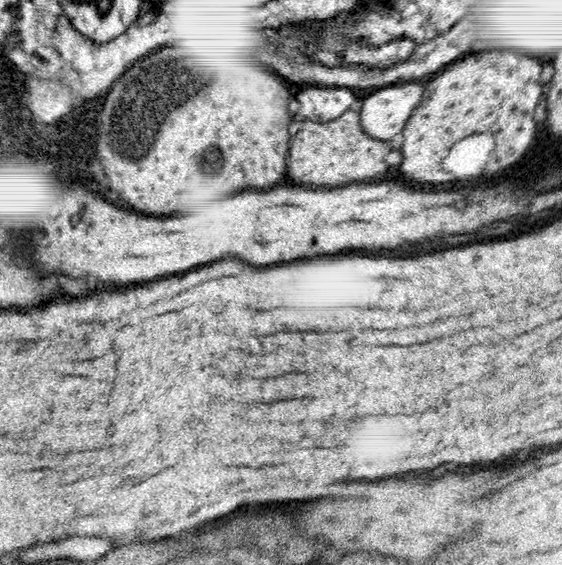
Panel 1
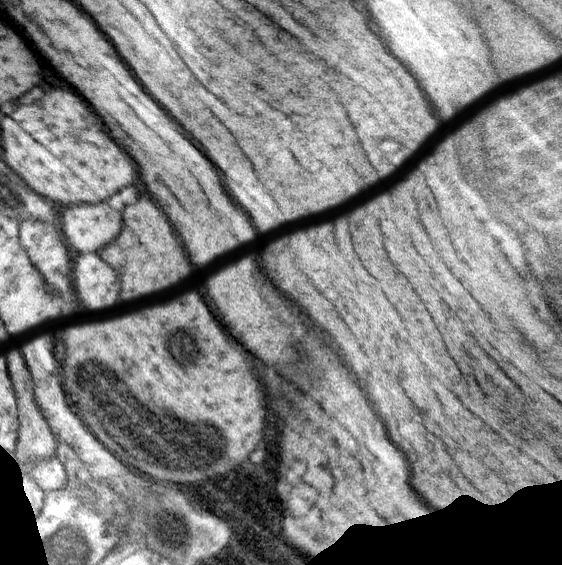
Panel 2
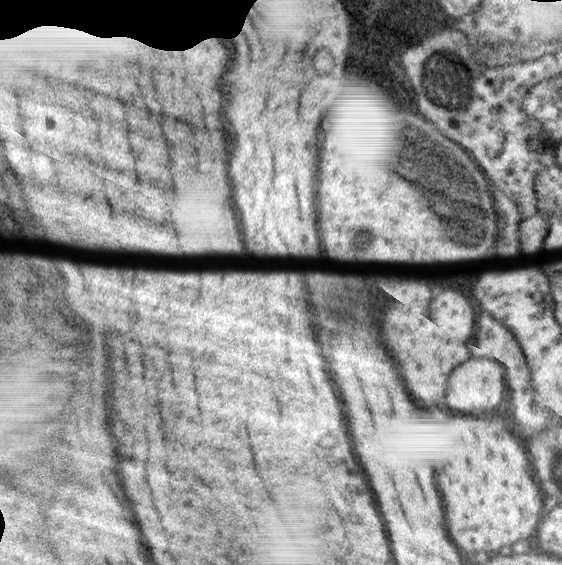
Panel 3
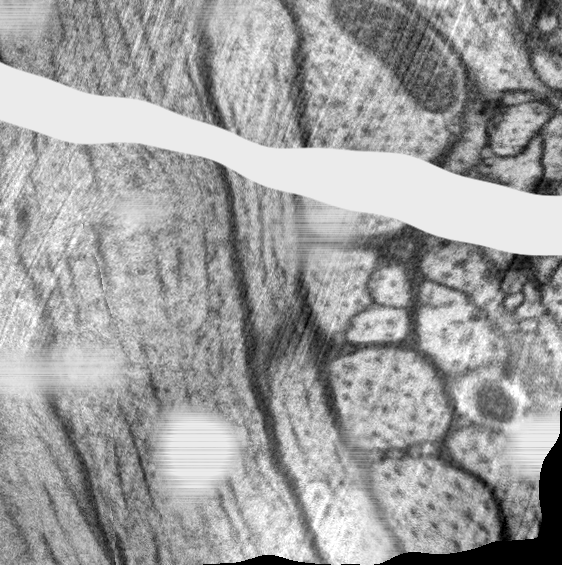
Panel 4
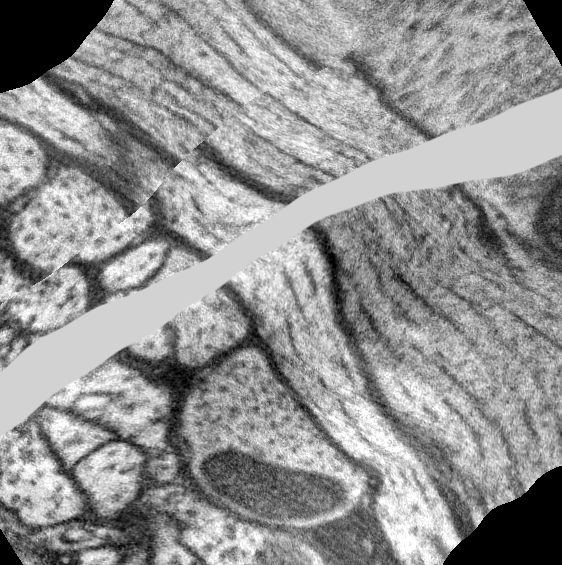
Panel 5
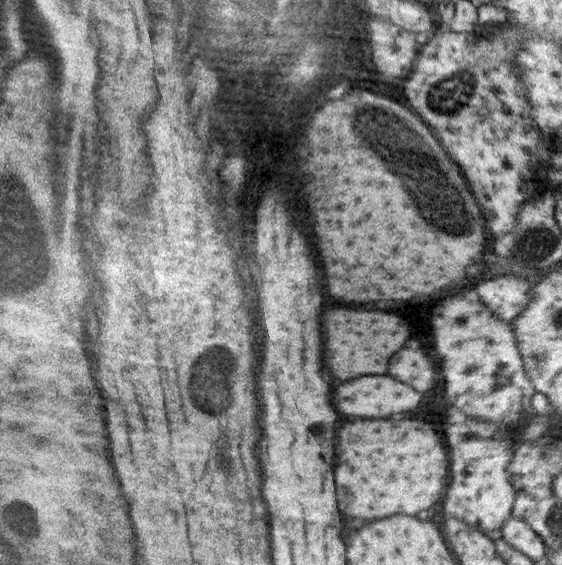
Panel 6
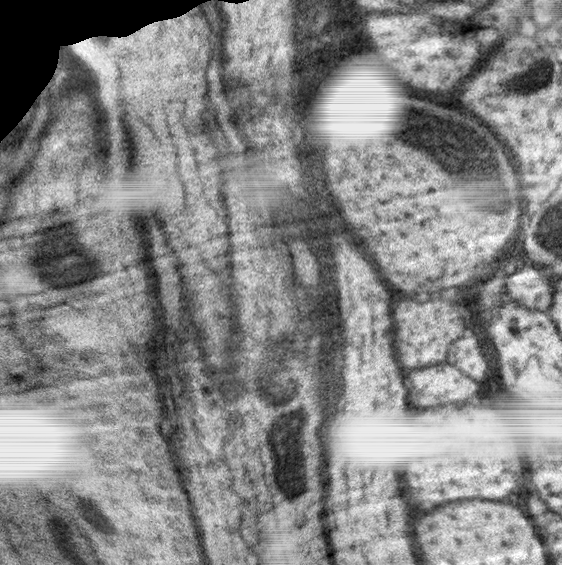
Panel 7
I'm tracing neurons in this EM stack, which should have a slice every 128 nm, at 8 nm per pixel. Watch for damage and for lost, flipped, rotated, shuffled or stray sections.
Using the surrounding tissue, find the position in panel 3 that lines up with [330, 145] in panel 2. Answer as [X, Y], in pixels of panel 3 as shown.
[222, 420]

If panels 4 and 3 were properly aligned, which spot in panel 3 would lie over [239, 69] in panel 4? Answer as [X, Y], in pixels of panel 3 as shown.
[272, 234]

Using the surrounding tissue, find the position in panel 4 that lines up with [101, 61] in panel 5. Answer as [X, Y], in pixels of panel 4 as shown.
[242, 507]

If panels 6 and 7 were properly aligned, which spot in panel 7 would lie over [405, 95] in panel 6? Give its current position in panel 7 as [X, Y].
[461, 91]

